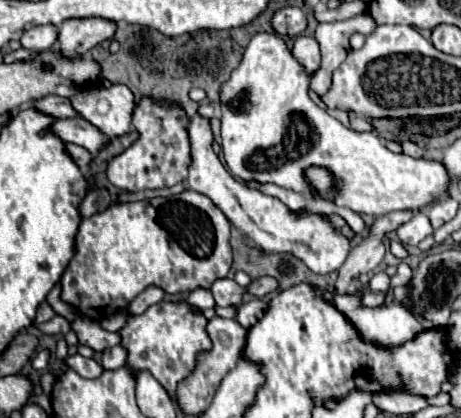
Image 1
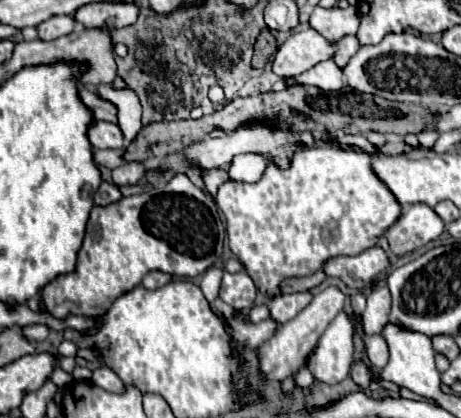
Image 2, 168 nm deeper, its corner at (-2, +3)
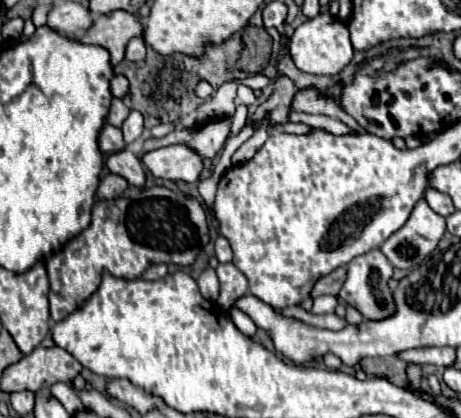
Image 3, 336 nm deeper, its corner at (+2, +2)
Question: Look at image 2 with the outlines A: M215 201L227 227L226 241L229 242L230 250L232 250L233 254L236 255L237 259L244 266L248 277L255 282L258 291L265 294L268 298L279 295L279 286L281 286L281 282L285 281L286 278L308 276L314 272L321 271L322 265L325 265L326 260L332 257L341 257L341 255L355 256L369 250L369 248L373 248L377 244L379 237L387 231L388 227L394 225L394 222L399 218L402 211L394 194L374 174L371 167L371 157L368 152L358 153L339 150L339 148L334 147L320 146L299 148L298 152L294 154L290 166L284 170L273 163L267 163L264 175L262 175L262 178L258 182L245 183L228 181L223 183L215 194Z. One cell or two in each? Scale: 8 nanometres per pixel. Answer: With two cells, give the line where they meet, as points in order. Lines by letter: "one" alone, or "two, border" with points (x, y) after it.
A: one

